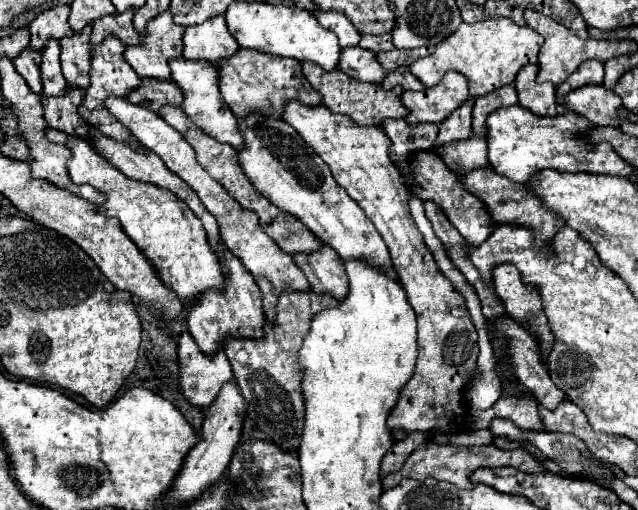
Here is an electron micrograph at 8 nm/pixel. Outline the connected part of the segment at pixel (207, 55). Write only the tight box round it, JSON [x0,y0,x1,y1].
[184,16,238,66]

